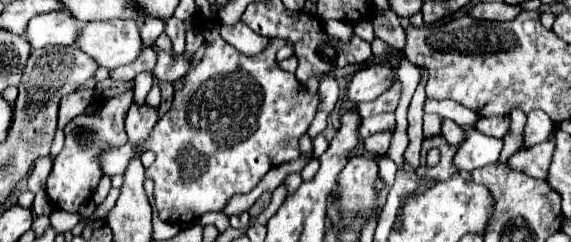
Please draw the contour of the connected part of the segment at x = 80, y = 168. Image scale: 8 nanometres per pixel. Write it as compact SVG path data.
M131 92L115 94L111 98L99 100L97 110L85 110L85 114L75 116L65 128L65 146L61 154L53 160L53 170L47 180L49 200L67 212L77 212L81 202L95 194L99 184L99 156L107 148L119 148L129 138L125 134L125 110L129 110L129 102L133 102Z

